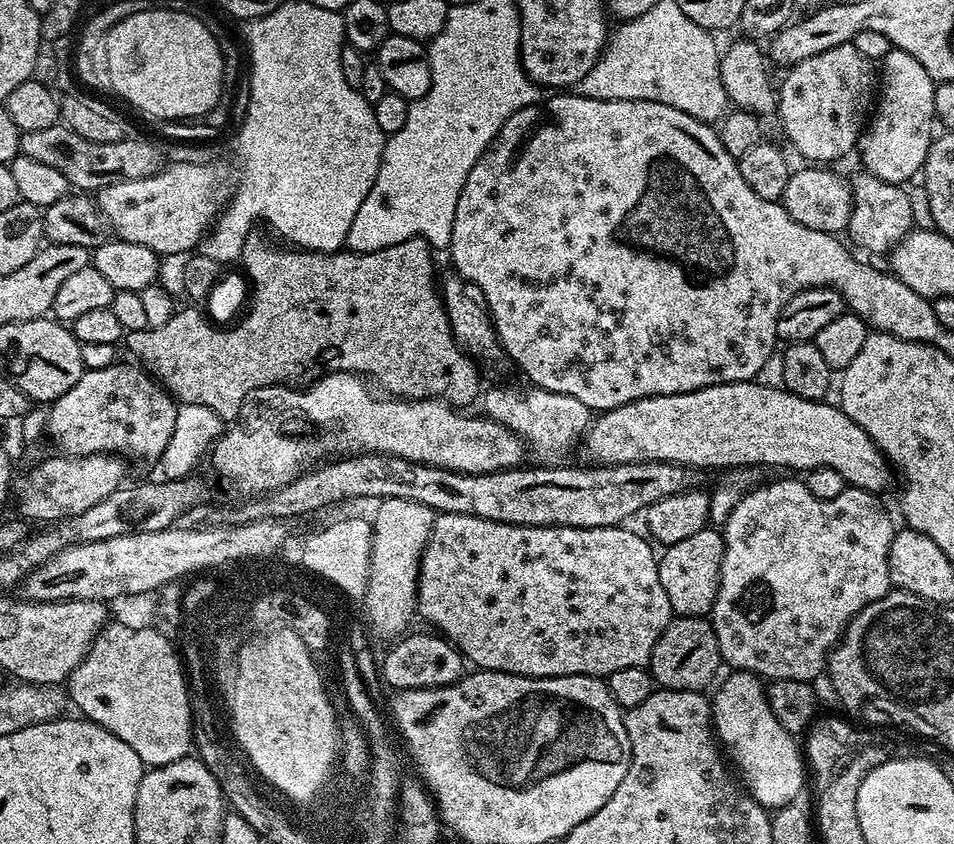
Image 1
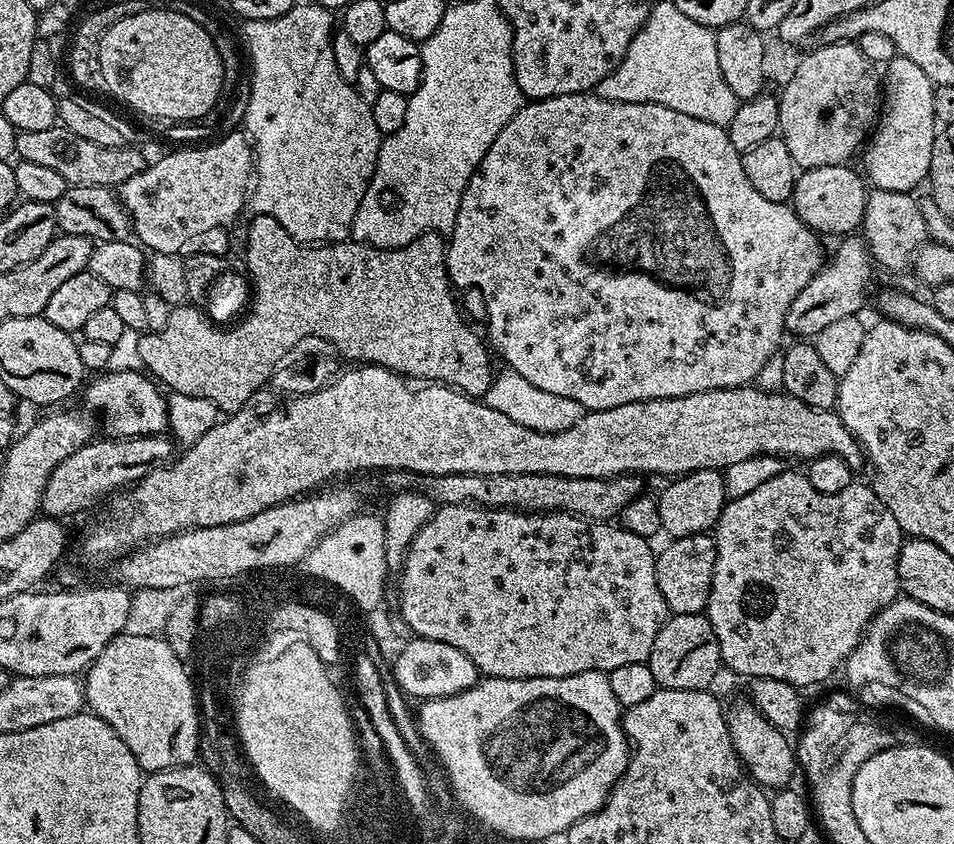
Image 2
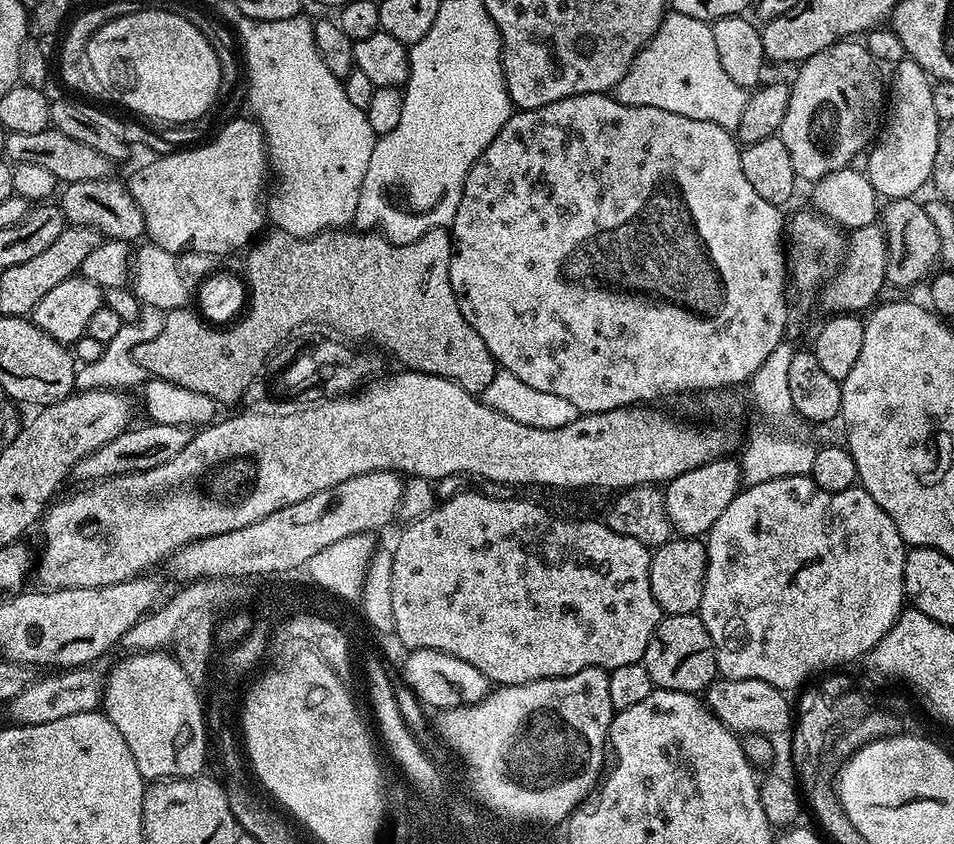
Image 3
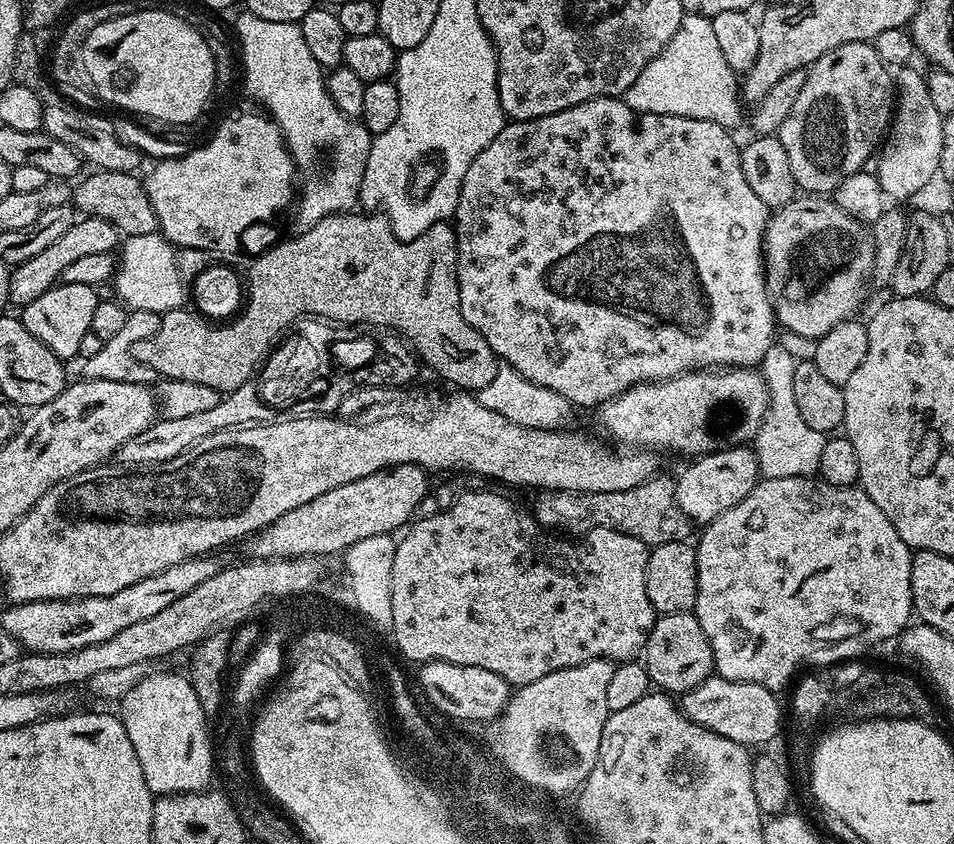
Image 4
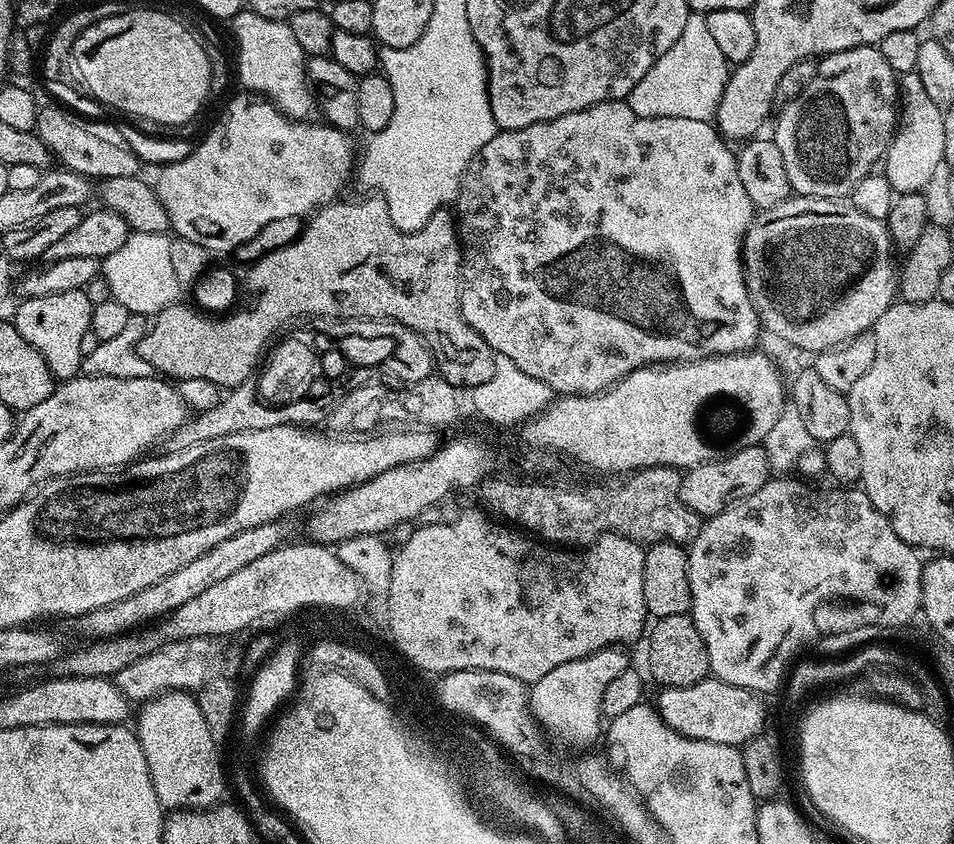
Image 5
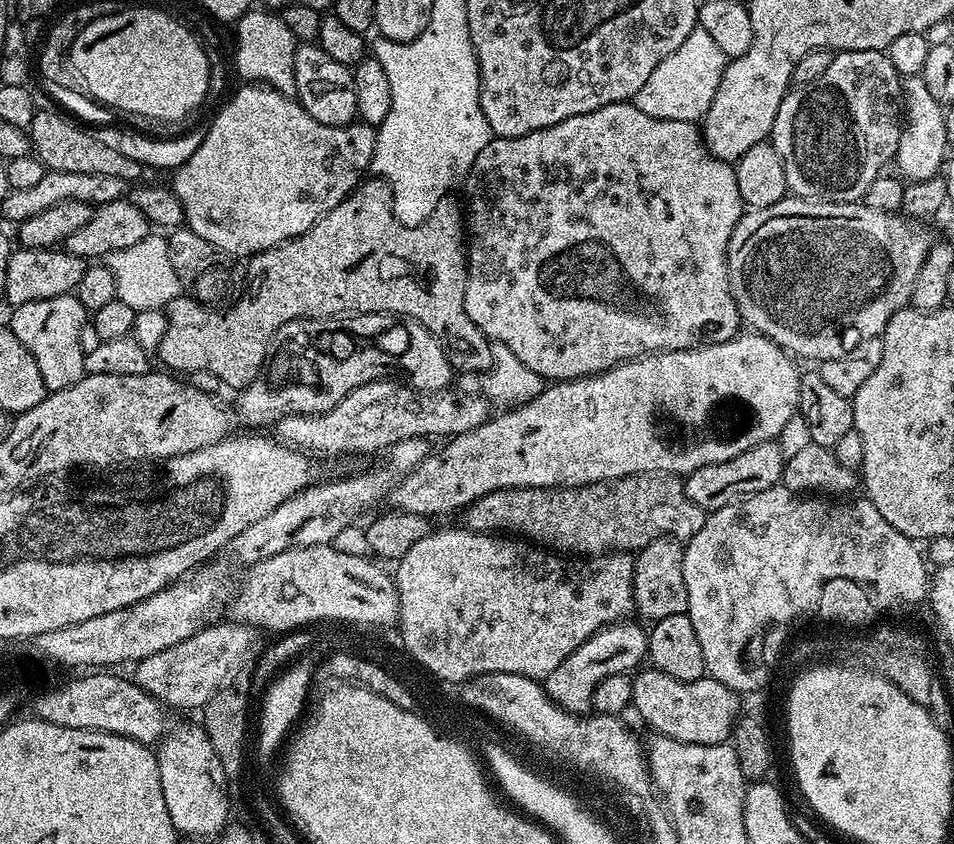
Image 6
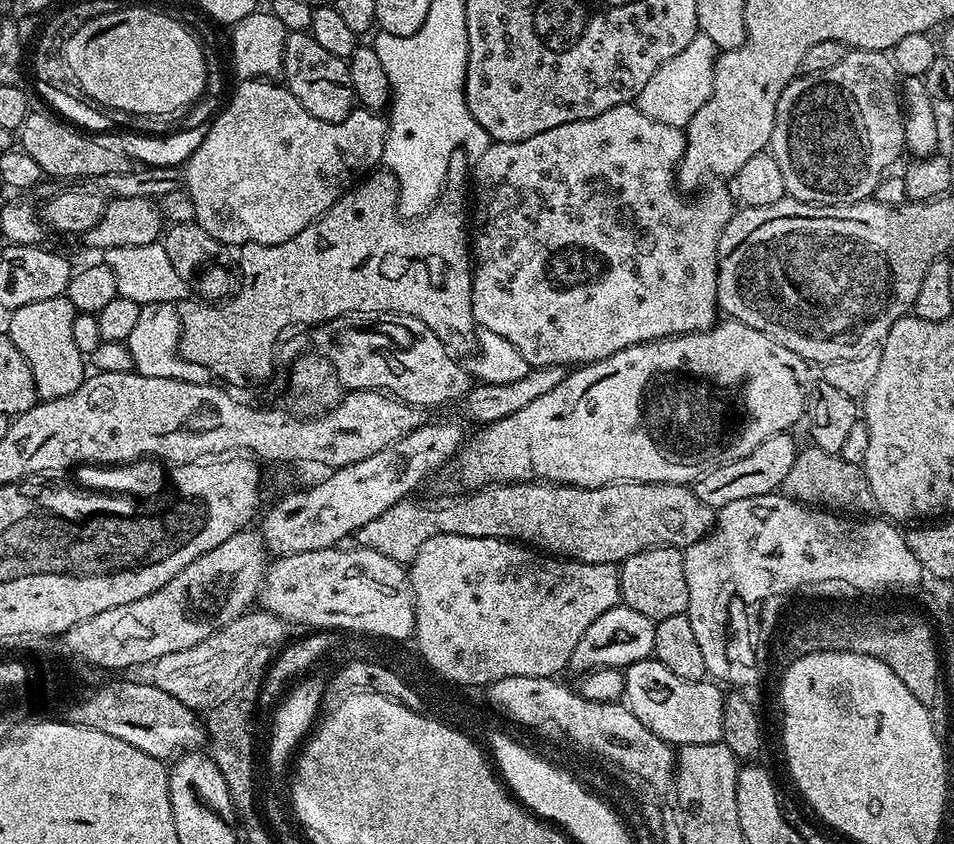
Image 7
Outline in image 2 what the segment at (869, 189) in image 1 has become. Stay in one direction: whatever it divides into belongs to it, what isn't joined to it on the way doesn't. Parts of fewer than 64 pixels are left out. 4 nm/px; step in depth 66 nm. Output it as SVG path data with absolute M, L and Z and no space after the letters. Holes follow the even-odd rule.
M873 187L868 193L862 235L877 265L888 272L900 272L915 261L928 236L928 220L912 192L895 192Z

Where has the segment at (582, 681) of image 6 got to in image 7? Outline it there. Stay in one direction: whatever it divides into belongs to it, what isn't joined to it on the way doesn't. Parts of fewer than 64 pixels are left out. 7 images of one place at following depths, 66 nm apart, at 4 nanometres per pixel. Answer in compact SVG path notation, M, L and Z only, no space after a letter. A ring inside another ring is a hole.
M623 606L606 610L606 614L594 618L586 634L578 638L578 646L574 646L574 654L568 659L568 668L576 674L593 672L595 668L629 668L634 662L647 660L653 655L655 633L656 621L646 618L646 614L638 614L638 610Z

